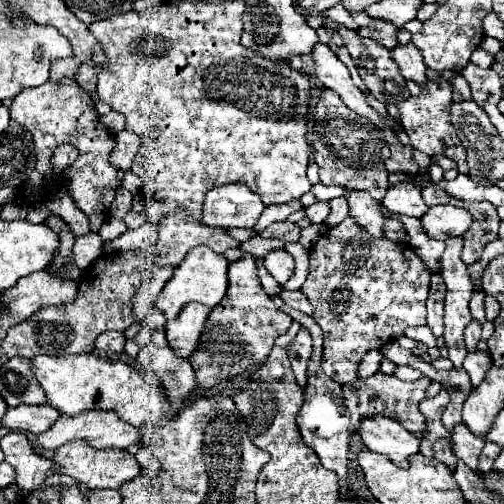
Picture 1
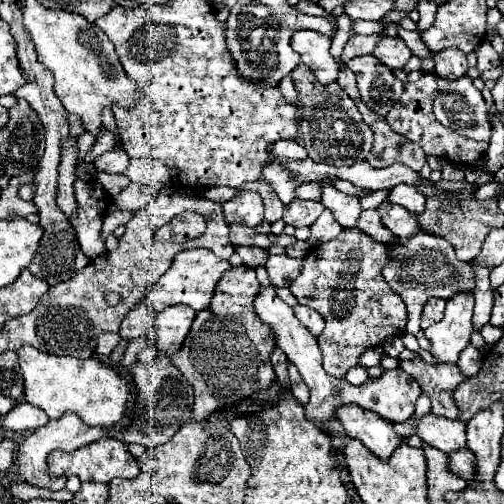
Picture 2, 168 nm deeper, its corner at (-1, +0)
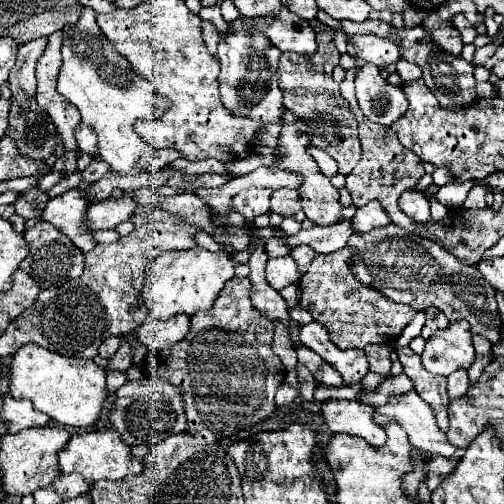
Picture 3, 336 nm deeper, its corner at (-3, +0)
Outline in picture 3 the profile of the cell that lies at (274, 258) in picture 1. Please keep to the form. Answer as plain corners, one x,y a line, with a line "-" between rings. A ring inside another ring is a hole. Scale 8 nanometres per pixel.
283,256
283,258
269,258
267,268
265,268
265,280
275,288
275,290
283,290
285,286
293,284
299,280
299,272
297,272
297,264
291,256

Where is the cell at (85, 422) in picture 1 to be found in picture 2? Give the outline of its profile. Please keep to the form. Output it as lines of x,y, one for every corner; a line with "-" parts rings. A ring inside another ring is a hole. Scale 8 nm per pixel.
73,412
63,414
59,420
49,420
43,428
35,430
23,444
19,444
19,452
17,452
17,458
19,458
19,476
21,476
21,480
25,480
25,482
29,482
33,486
41,486
41,488
49,488
49,490
61,490
61,488
65,488
67,478
64,476
49,478
47,456
53,450
77,450
81,446
87,446
87,444
97,442
97,440
107,438
107,436
111,436
109,428
87,426
81,420
81,416
77,416

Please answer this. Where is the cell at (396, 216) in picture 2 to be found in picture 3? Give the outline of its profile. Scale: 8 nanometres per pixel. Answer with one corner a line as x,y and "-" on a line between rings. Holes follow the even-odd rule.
375,202
357,208
357,214
351,218
353,232
369,232
373,228
381,228
387,224
391,224
391,220
387,220
383,208
379,208
379,204

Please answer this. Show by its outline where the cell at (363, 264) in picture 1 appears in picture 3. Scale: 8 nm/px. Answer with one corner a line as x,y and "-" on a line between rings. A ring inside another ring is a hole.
349,248
339,252
331,252
327,256
315,256
307,274
301,276
299,304
311,312
313,320
323,324
329,332
329,338
339,348
365,348
367,344
393,344
403,328
413,320
415,310
411,306
395,304
379,296
379,292
371,292
371,288
363,288
353,276
347,264
351,256

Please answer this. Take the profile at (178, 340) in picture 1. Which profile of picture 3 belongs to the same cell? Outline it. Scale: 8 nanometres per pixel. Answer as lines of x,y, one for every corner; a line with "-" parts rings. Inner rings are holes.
147,316
143,326
137,332
137,338
149,350
163,350
177,342
181,342
189,332
189,318
187,316
173,316
171,320
157,320

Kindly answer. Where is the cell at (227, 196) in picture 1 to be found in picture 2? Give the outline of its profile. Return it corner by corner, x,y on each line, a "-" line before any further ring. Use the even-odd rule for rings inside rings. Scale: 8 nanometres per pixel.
241,190
231,200
223,202
227,224
243,224
255,228
263,222
263,200
253,190

